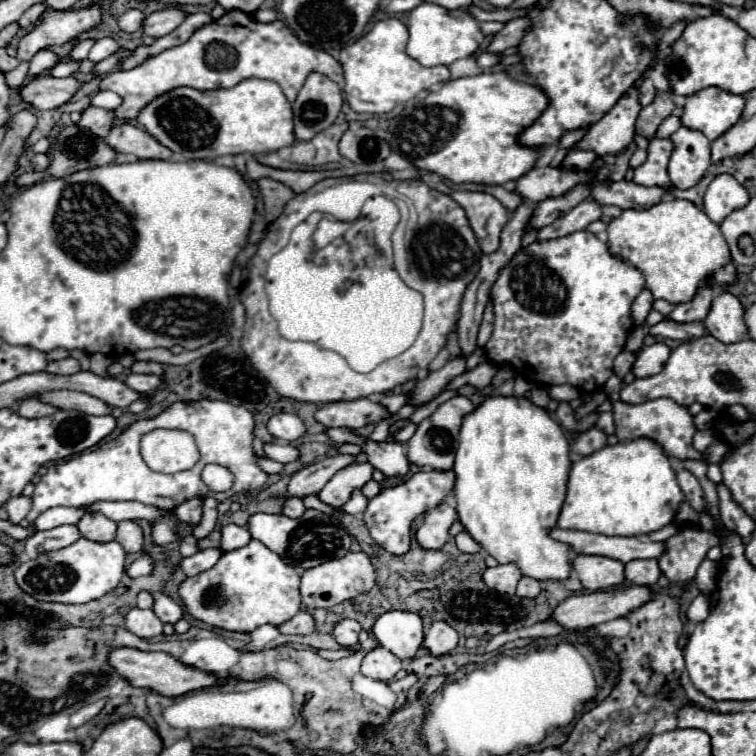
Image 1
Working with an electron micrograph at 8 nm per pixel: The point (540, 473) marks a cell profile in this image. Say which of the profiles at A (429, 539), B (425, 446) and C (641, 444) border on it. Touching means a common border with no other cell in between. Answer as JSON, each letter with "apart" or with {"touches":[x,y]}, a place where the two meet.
{"A":{"touches":[455,510]},"B":{"touches":[458,436]},"C":{"touches":[565,494]}}

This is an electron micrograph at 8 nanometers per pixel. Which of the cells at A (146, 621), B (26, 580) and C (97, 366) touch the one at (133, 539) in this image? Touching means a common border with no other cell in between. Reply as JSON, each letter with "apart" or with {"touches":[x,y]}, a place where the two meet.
{"A":"apart","B":{"touches":[121,547]},"C":"apart"}

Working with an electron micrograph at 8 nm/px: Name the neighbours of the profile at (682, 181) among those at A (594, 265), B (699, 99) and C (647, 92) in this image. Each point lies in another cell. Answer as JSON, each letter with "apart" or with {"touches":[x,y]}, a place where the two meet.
{"A":"apart","B":{"touches":[697,131]},"C":"apart"}

